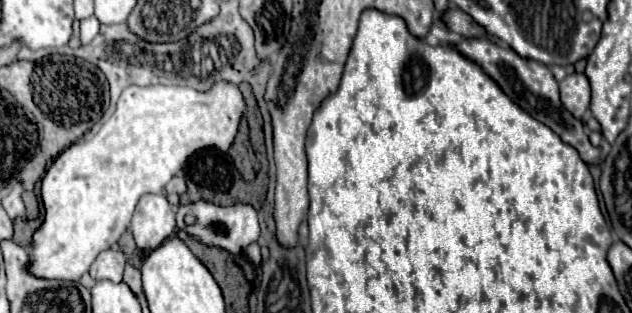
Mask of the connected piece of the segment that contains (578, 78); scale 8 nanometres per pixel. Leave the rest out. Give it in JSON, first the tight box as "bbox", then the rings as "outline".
{"bbox":[559,72,591,118],"outline":[[[573,72],[573,74],[565,76],[559,82],[559,86],[561,86],[561,100],[563,100],[565,108],[569,108],[569,112],[573,112],[573,116],[581,118],[591,102],[591,86],[589,86],[587,76]]]}

